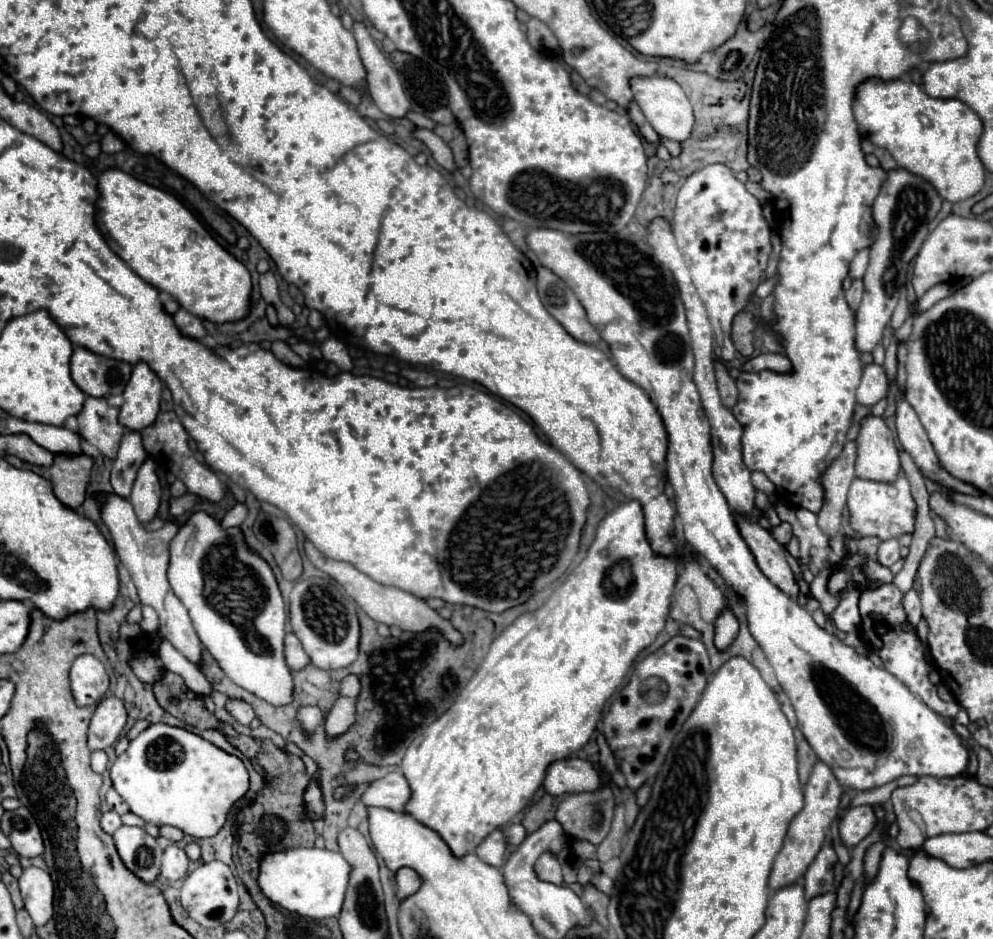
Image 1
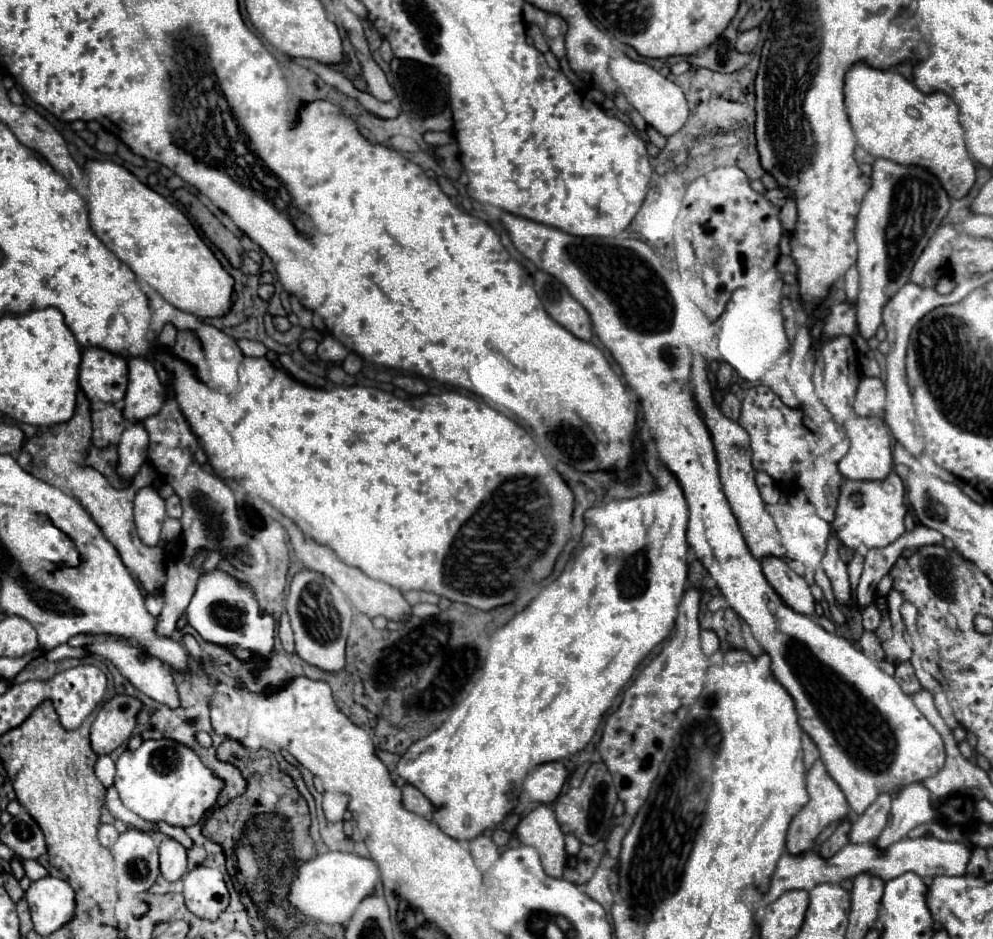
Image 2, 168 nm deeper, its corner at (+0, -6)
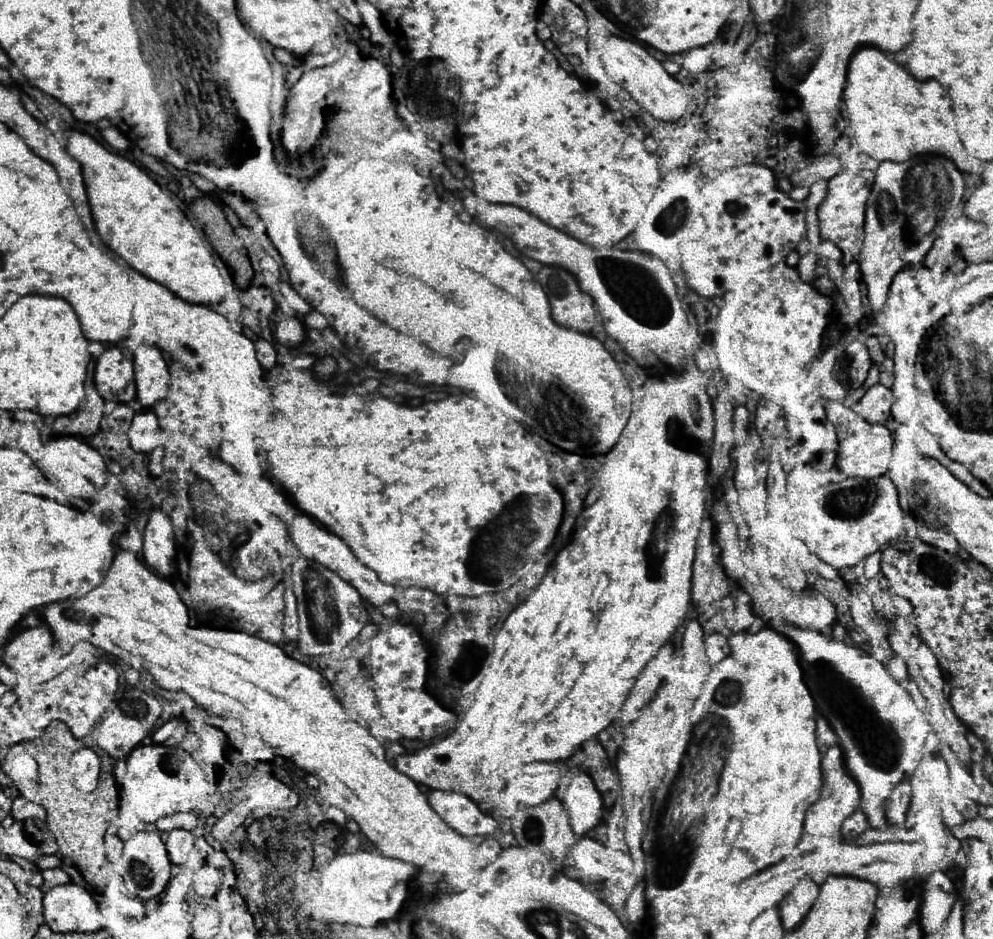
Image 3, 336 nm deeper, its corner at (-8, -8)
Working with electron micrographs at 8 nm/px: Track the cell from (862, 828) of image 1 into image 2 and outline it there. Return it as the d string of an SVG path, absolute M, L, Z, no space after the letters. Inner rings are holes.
M887 793L877 797L877 801L851 823L849 843L859 845L865 841L875 841L887 825L889 807L891 807L891 797Z

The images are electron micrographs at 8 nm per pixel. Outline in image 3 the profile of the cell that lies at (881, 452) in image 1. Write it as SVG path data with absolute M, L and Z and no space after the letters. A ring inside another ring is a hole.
M855 417L851 423L845 425L847 433L841 439L837 469L845 477L863 477L863 479L877 479L889 473L891 451L893 451L893 435L883 423L869 423L861 417Z

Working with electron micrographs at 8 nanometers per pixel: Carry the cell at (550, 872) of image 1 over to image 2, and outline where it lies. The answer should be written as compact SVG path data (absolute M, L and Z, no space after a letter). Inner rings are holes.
M539 805L519 821L515 831L523 845L531 845L537 849L545 873L559 879L565 869L567 853L555 813L547 805Z

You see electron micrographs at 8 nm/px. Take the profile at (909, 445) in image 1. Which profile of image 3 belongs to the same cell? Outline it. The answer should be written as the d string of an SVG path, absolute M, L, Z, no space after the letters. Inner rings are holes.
M911 267L901 271L893 283L891 283L891 291L889 291L889 301L883 309L883 313L875 319L883 329L885 335L891 339L893 343L893 373L895 373L895 381L893 381L893 407L891 407L891 417L897 423L909 423L911 415L917 409L917 401L919 401L919 389L915 387L915 359L917 359L917 351L919 351L919 343L923 333L937 321L943 319L951 307L949 307L949 295L941 285L943 281L943 273L935 267Z

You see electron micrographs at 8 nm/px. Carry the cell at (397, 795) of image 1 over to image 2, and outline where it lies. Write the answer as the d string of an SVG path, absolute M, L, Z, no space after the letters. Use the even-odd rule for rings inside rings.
M405 785L401 789L401 803L405 805L405 809L409 809L411 813L417 813L421 817L427 817L431 819L431 811L433 811L433 805L425 799L423 793L419 793L413 785Z

